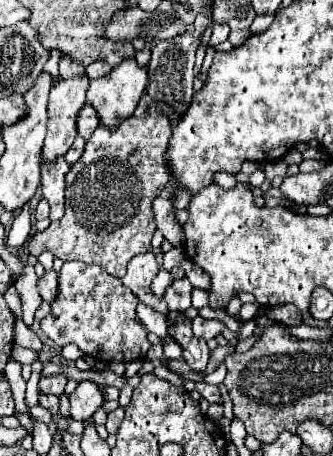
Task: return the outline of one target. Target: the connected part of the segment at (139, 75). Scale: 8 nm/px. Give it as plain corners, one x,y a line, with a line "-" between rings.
126,59
120,65
116,65
112,69
112,73
108,73
106,77
94,79
90,83
88,103
94,105
94,109
98,111
100,123
104,127
108,127
108,129
114,129
114,127
118,127
118,123
122,121
122,117
130,117
130,113
134,113
140,97
146,91
146,85
148,85
148,69
140,67
136,63
136,59

